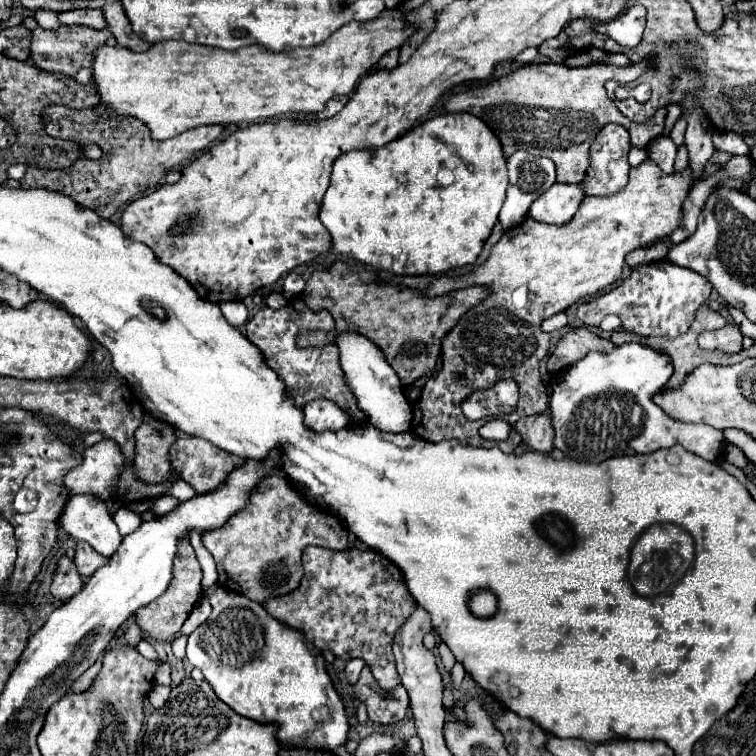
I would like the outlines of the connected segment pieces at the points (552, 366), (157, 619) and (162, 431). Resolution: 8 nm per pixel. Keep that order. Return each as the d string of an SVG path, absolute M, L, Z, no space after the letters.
M586 327L572 329L570 333L566 333L558 341L554 353L550 355L550 359L548 359L548 373L556 375L564 367L570 367L576 361L580 361L580 357L584 357L592 349L596 349L596 351L610 351L612 347L614 347L612 341L606 341L606 339L598 337L596 333L592 333Z
M180 541L178 543L178 553L174 557L174 569L172 569L172 581L168 585L168 589L164 591L164 595L160 595L156 601L152 601L150 605L146 605L144 609L136 611L136 623L140 625L142 631L146 631L150 637L158 639L158 641L166 641L170 635L178 633L180 627L184 625L184 621L188 619L188 615L192 613L194 605L200 601L200 597L204 595L202 591L202 569L198 565L196 553L192 549L192 545L188 541Z
M144 417L142 425L136 429L136 457L134 457L134 477L144 483L166 483L170 479L170 459L168 449L176 441L174 429L168 423Z

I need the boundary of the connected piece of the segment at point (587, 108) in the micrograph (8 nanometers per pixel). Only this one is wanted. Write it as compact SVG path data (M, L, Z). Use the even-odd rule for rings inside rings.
M646 59L628 67L594 63L582 69L572 69L552 61L532 63L512 71L506 77L494 79L488 85L478 85L452 95L444 103L444 109L450 113L472 113L480 117L498 135L506 157L518 149L548 157L556 163L558 181L572 183L584 179L586 169L590 167L590 145L606 123L618 123L626 127L632 137L632 145L638 149L646 149L646 145L664 131L666 109L658 109L648 123L634 123L626 119L614 101L610 101L606 95L606 81L614 79L618 83L628 83L630 79L638 79L646 69Z

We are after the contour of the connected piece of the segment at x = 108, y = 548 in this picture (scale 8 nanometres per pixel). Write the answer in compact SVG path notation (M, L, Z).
M72 495L60 523L68 535L90 543L104 557L112 557L122 543L106 503L92 495Z

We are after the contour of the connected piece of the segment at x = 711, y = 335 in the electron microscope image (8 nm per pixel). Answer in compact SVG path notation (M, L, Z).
M728 323L726 327L718 331L706 331L698 337L700 349L736 349L736 353L742 351L742 333L736 323Z

